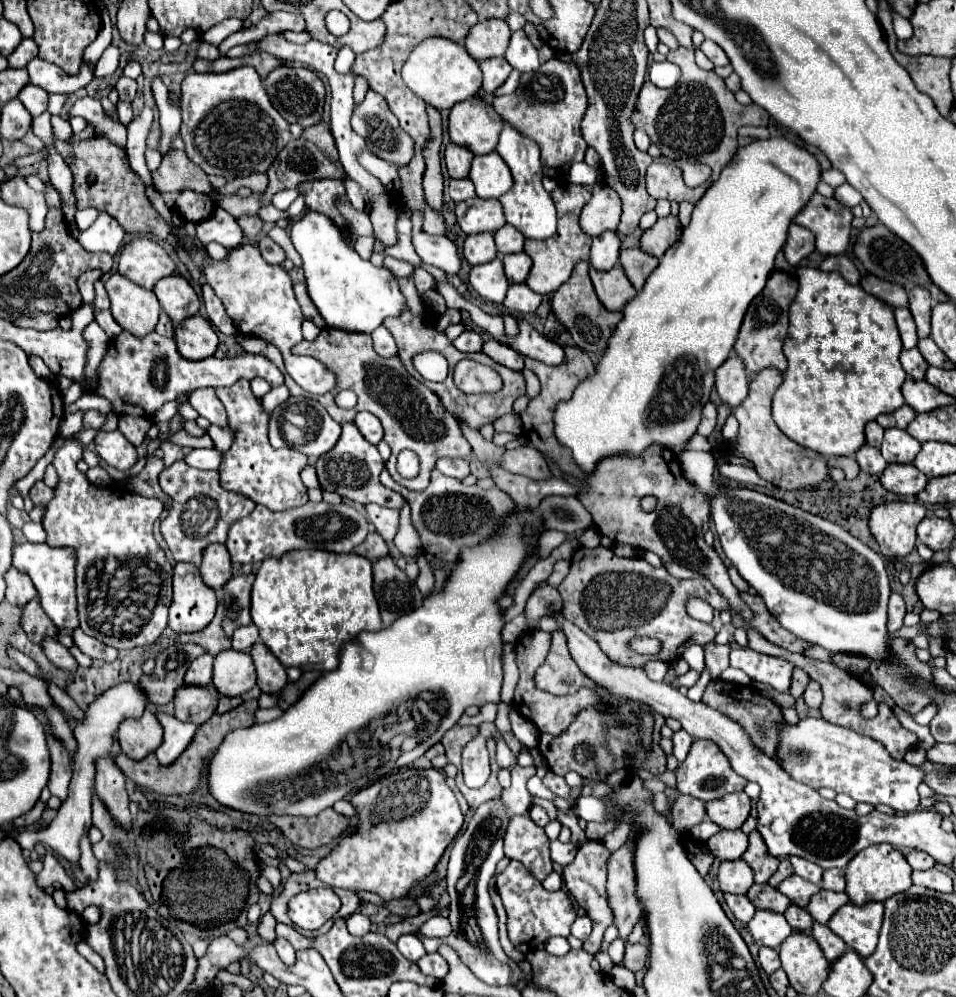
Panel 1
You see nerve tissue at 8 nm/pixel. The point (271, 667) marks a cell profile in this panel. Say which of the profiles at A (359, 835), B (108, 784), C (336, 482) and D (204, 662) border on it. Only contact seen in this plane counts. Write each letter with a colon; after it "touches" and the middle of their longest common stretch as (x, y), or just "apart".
A: apart
B: apart
C: apart
D: apart

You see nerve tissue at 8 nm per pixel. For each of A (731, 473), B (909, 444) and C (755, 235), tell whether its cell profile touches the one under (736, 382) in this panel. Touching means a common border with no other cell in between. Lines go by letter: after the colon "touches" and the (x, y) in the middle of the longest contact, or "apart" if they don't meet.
A: apart
B: apart
C: touches (718, 367)

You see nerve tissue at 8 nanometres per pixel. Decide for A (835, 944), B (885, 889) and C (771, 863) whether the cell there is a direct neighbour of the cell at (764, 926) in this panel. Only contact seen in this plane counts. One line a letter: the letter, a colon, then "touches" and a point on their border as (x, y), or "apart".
A: apart
B: apart
C: apart

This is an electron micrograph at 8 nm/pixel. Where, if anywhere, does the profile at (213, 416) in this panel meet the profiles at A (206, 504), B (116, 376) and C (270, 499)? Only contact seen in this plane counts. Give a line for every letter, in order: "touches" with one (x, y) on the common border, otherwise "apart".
A: apart
B: touches (203, 387)
C: touches (222, 405)

